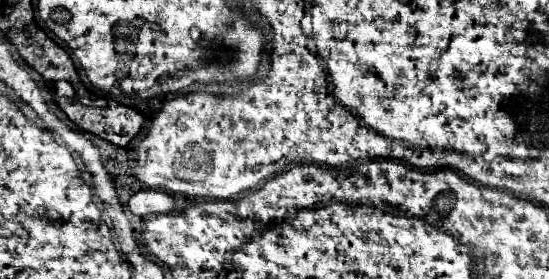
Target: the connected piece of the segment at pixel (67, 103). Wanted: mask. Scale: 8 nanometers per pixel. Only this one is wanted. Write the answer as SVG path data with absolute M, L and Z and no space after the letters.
M57 98L57 106L73 124L115 146L127 146L143 126L143 116L119 102L107 102L107 106L97 108L83 106L77 98Z

